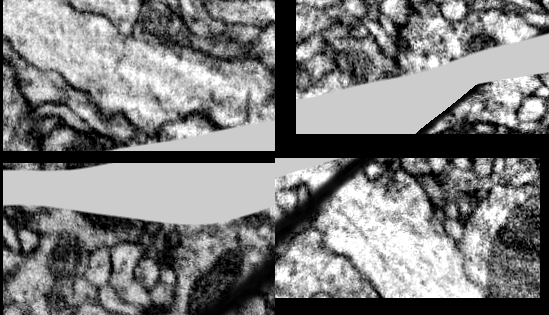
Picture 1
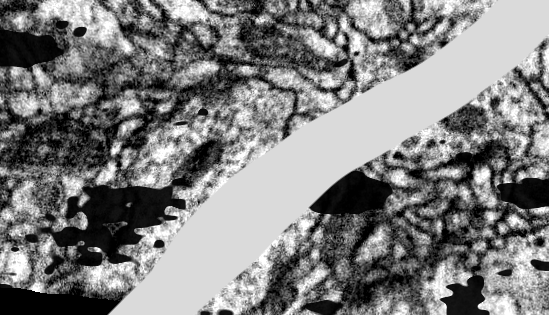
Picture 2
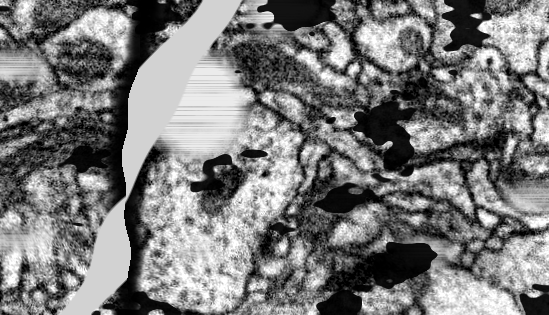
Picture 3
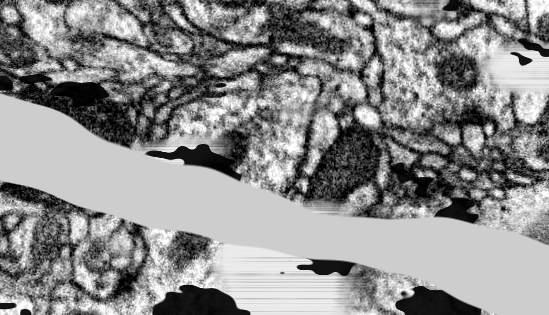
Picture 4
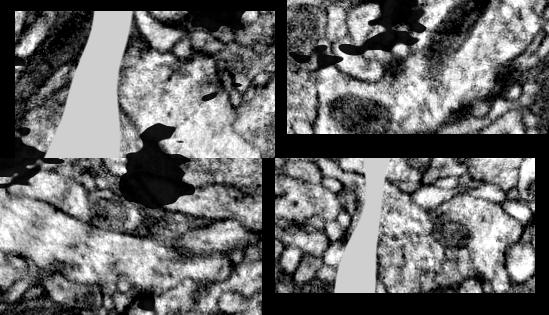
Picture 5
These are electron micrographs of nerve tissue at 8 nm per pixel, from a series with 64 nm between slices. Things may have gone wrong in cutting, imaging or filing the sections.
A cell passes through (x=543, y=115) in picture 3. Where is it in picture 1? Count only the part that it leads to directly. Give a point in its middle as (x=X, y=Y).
(x=533, y=110)

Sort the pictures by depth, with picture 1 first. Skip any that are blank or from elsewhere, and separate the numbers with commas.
1, 5, 4, 2, 3

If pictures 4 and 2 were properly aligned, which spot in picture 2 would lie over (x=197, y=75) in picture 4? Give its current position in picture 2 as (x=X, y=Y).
(x=176, y=89)

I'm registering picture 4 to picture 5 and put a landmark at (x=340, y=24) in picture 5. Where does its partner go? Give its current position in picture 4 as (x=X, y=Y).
(x=81, y=230)

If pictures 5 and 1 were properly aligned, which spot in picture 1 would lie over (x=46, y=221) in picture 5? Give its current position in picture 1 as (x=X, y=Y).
(x=93, y=32)

